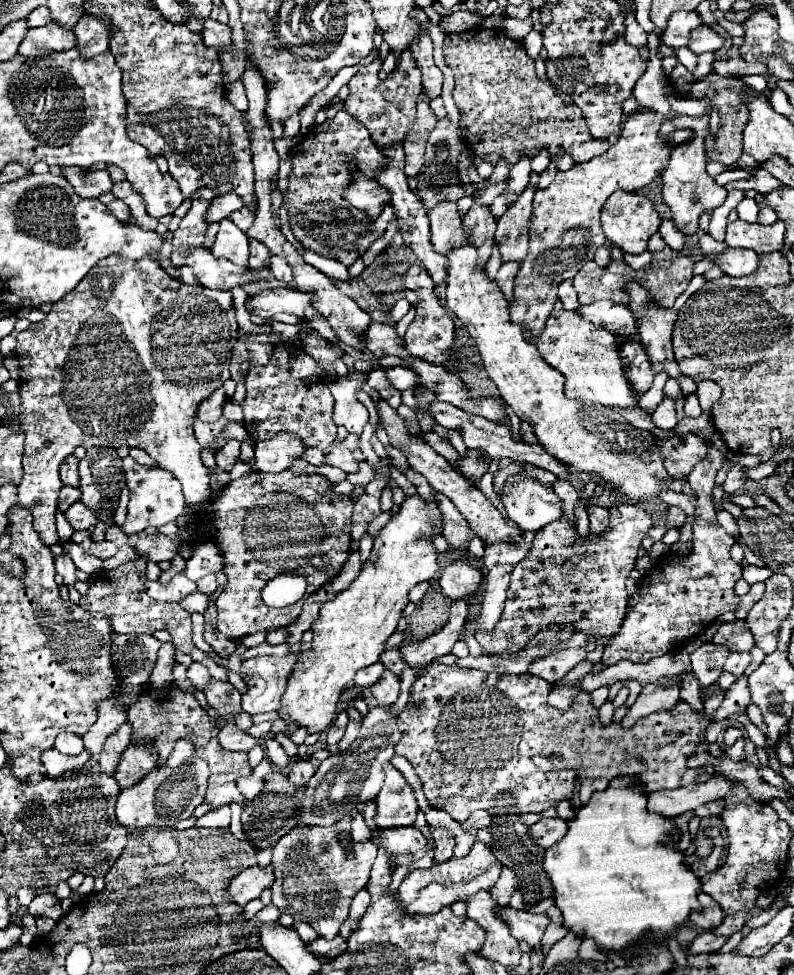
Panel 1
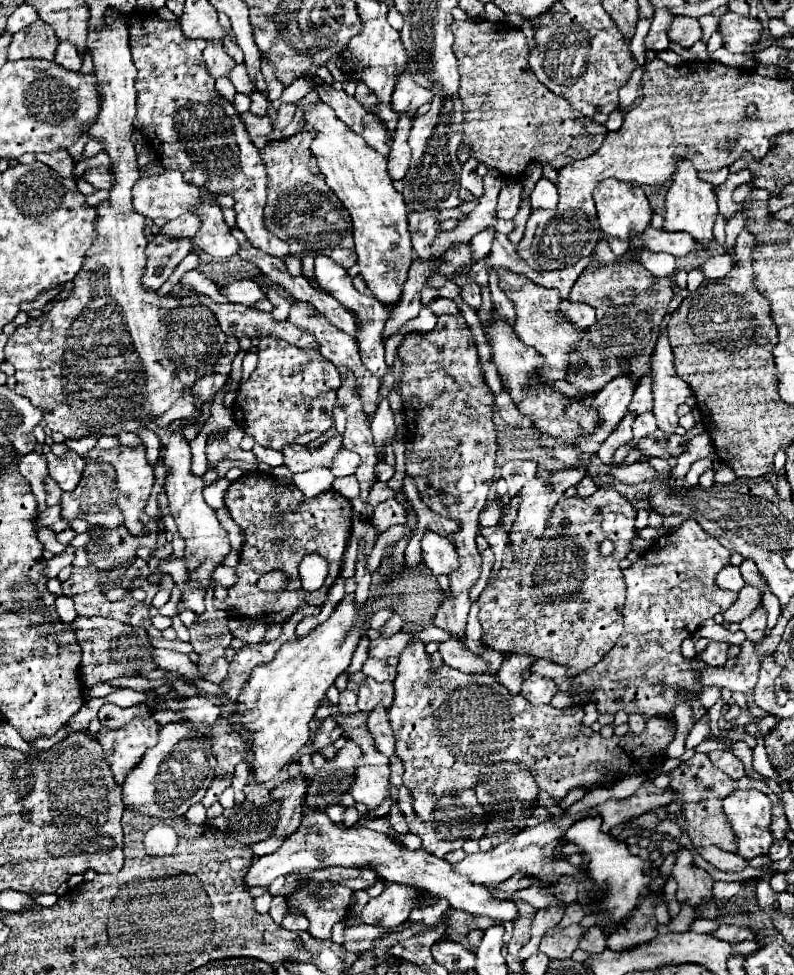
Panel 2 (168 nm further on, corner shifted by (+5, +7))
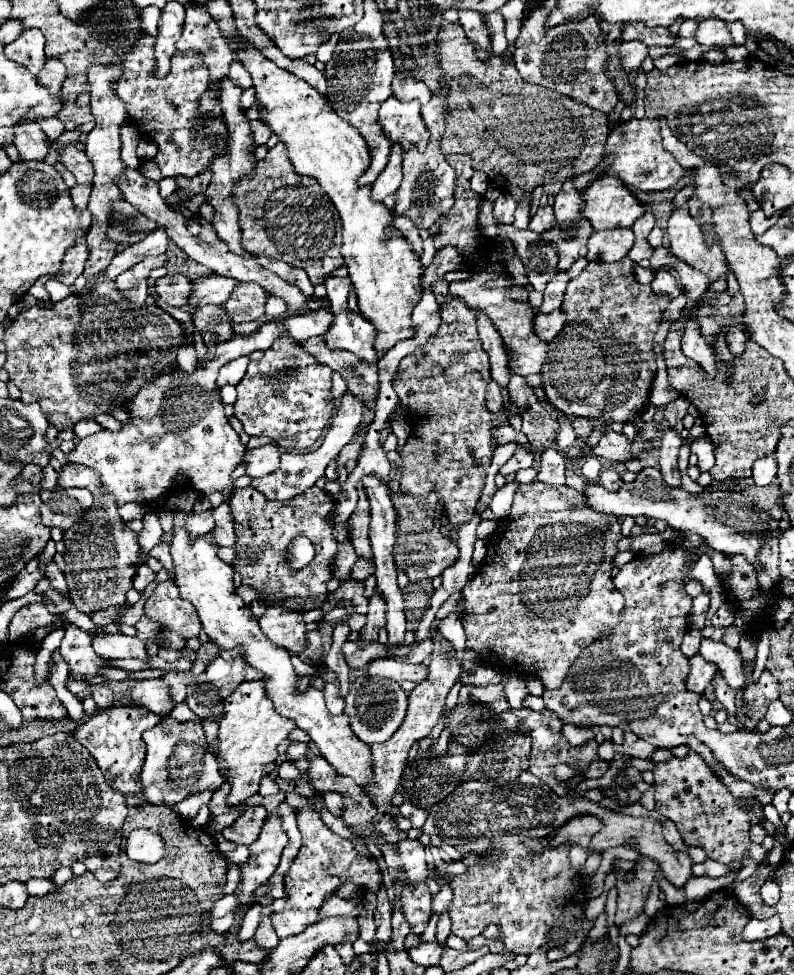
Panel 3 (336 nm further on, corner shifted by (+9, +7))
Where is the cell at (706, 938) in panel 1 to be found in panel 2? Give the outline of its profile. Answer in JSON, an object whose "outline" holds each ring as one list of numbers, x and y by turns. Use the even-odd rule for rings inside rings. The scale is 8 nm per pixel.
{"outline":[[719,925,711,935,725,941,743,941,753,937,753,931,747,927,737,927,737,925]]}

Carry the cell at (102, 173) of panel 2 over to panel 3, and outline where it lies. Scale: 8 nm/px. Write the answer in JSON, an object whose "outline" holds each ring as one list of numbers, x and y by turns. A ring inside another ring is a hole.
{"outline":[[65,145,59,153,61,163,75,175,77,183,91,183,93,181,93,165,83,151,75,145]]}

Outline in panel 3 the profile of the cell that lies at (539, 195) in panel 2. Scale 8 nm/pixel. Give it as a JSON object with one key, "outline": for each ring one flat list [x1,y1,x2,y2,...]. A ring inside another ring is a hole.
{"outline":[[545,207,545,209,537,209,537,215,531,219,529,223,529,229,531,231,537,231,537,233,545,233,545,231,551,231,557,227,557,219,553,215,553,207]]}

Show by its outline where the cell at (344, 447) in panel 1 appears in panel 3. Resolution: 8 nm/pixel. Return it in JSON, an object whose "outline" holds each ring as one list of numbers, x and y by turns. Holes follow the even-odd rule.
{"outline":[[261,445,255,449,247,449,243,455,243,463,247,465,247,475,251,479,265,477,265,473,271,473,277,469,277,457,281,457,283,449,277,445]]}

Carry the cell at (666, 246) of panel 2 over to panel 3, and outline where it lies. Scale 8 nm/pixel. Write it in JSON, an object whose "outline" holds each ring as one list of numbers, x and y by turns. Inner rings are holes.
{"outline":[[609,229,609,231,593,231,587,247,587,261,605,261,615,263,623,259,631,245,635,241,635,235,631,229]]}

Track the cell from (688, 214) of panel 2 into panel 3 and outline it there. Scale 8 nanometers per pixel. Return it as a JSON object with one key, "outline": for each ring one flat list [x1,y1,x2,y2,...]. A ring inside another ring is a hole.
{"outline":[[679,207,671,213,667,235,671,243,671,255,675,255,679,261,703,271,709,281,717,281,719,277,729,275,729,267,725,257,721,257,721,249,713,245,709,249,705,245,705,235,701,233,701,221,695,217,689,217,687,207]]}

